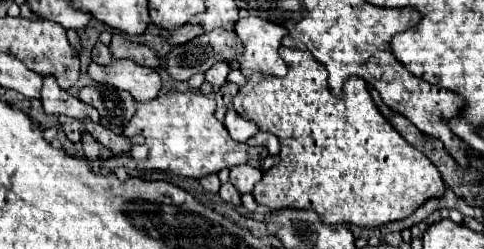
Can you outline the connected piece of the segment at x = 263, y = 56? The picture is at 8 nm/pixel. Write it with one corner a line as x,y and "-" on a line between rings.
245,17
235,23
235,33
243,41
239,65
247,77
251,77
255,71
279,77
287,73
287,65
279,57
279,45
287,35
287,29
261,17

